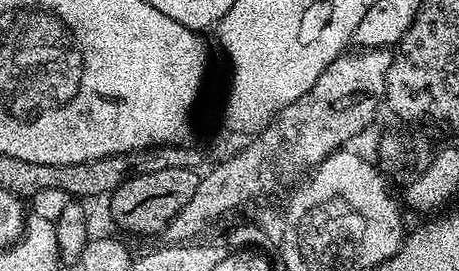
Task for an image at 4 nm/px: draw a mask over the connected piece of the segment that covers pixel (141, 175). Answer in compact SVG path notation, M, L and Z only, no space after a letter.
M168 168L167 170L155 170L154 172L138 172L130 175L129 179L123 181L117 189L108 197L109 212L113 220L125 232L134 232L137 236L149 236L152 232L164 233L165 227L191 202L195 194L195 186L199 186L201 176L192 168Z

